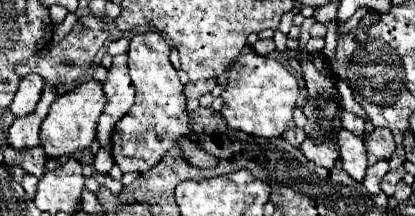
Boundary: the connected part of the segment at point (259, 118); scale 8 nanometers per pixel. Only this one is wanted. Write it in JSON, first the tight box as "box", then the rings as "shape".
{"box":[222,52,298,138],"shape":[[[244,52],[238,56],[234,66],[230,68],[228,86],[222,92],[222,116],[226,118],[230,128],[248,132],[252,136],[276,138],[290,126],[294,126],[292,110],[298,98],[298,80],[276,60],[270,56],[260,56],[256,52]]]}

